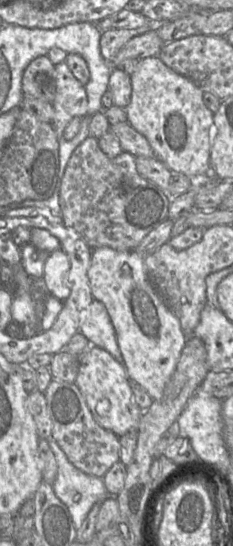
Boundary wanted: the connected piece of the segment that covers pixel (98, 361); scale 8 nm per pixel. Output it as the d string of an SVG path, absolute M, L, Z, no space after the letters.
M90 346L78 359L79 371L75 385L83 394L94 420L118 437L137 431L143 411L134 401L130 379L124 365L116 361L106 350L96 346Z

